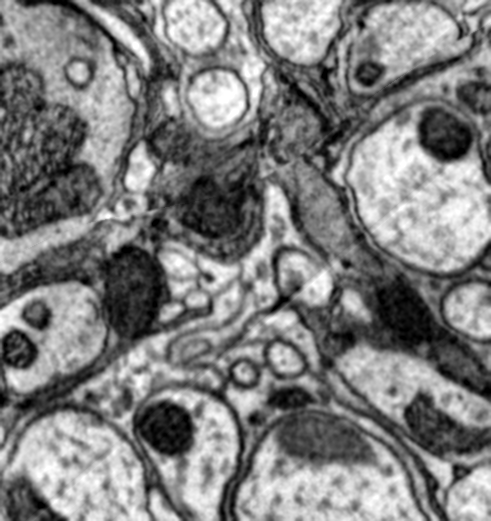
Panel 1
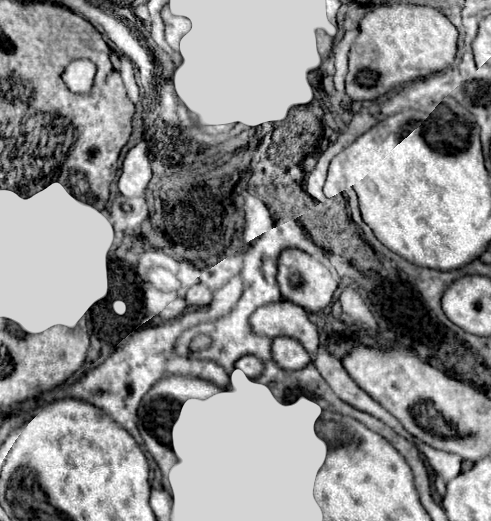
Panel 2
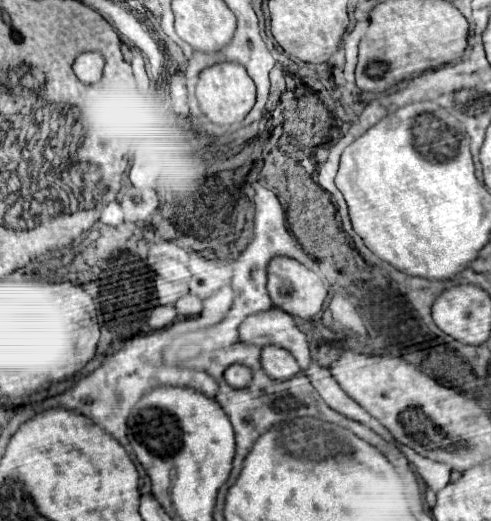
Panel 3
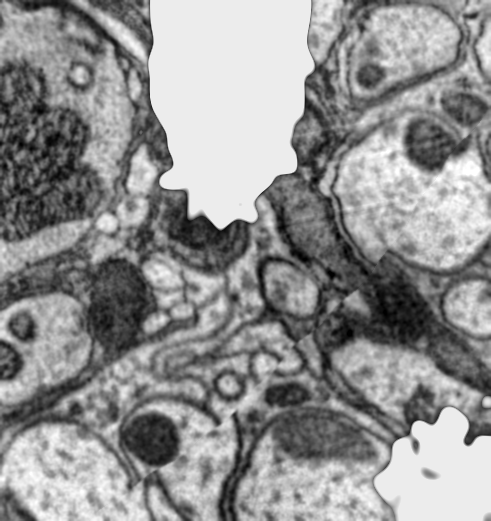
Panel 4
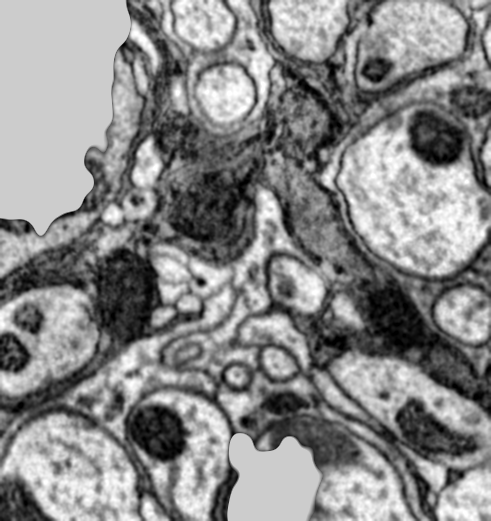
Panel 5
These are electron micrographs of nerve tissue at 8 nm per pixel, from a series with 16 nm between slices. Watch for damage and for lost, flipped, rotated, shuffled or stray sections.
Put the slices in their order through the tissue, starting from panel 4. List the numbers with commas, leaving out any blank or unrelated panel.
4, 1, 5, 3, 2

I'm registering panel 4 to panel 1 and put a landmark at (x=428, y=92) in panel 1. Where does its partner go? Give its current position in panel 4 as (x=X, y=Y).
(x=413, y=103)

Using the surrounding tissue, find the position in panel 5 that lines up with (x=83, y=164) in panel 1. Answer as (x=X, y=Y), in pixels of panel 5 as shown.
(x=91, y=160)

